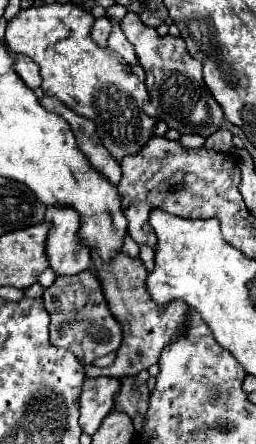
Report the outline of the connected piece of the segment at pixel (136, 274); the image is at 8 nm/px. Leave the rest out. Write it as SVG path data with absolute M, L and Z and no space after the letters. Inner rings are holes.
M91 254L93 266L97 268L99 282L103 286L105 298L109 302L109 310L117 318L117 322L123 326L123 344L117 350L117 358L107 368L87 366L85 376L137 376L143 368L151 368L151 364L159 362L159 356L165 346L173 344L177 338L183 336L187 330L187 306L183 302L171 302L167 306L157 306L153 298L147 294L145 278L147 270L139 258L129 258L127 254L119 254L113 258L113 262L105 264L95 254Z

